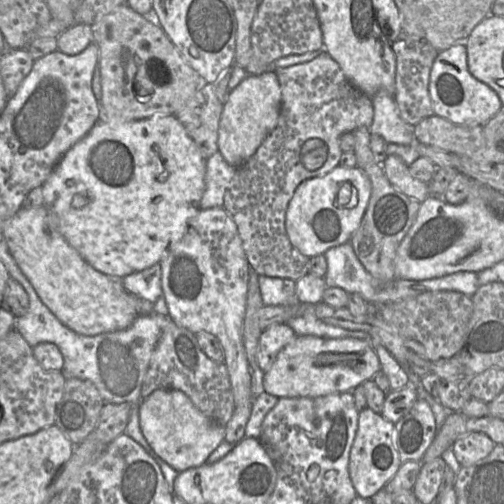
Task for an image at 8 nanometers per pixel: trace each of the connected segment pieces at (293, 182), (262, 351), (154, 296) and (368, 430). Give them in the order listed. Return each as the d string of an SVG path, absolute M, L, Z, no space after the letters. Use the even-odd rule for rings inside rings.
M322 51L321 54L312 61L285 68L272 69L277 75L281 88L281 110L277 125L274 130L265 138L256 152L246 162L244 162L239 167L236 167L233 178L230 181L224 194L223 207L237 225L238 233L241 237L243 249L245 251L245 255L247 257L251 270L254 270L258 275L279 277L282 279L292 279L294 281L297 281L309 272L310 258L303 255L296 247L294 247L288 238L285 228L285 216L288 204L296 188L300 185L301 182L313 177L323 176L334 169L336 166L340 165L340 157L343 153L339 145L339 139L341 135L344 133L352 133L360 127L369 128L373 121L374 109L372 98L357 89L347 79L339 64L332 57L330 57L330 55L326 51Z
M272 324L262 330L257 348L259 367L264 372L268 371L278 353L296 336L296 333L288 324Z
M158 263L142 271L127 275L120 280L129 293L145 302L155 303L163 295L161 266Z
M370 408L358 415L358 428L349 457L349 475L358 496L370 498L396 474L402 462L395 447L395 424Z

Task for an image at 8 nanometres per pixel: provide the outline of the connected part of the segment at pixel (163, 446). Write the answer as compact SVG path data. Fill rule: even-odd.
M157 389L141 399L139 420L149 445L177 472L204 464L226 434L226 427L203 414L184 392L176 389Z

